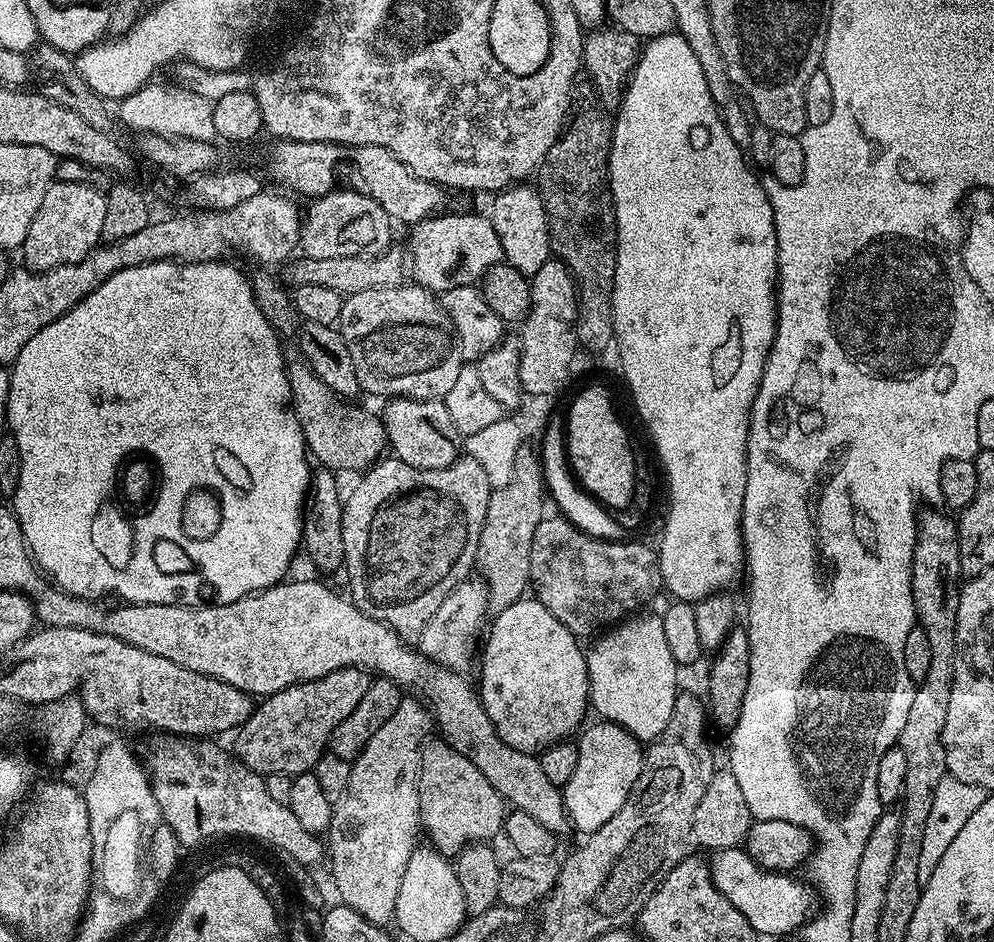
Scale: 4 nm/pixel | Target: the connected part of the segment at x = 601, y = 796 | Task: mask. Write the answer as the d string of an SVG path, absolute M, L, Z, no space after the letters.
M601 720L595 723L581 731L583 734L576 744L578 763L562 786L568 819L584 834L596 832L622 808L644 768L645 751L641 741L616 723Z

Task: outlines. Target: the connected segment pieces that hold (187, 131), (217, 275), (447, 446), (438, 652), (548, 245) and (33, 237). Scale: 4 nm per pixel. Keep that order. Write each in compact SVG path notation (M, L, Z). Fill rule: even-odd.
M169 82L169 84L156 83L146 83L138 90L134 90L134 94L130 94L126 99L119 101L120 118L126 125L137 128L137 133L140 134L153 132L159 136L189 136L192 140L206 141L211 141L216 136L214 122L212 121L213 101L201 98L198 94L194 94L194 90L181 88L175 82Z
M159 260L118 270L118 274L106 278L102 286L82 298L78 306L50 322L50 326L42 326L42 330L22 346L22 354L18 354L10 366L8 377L6 419L12 427L9 428L10 435L16 440L20 455L20 477L16 491L10 497L10 507L16 513L32 559L38 562L41 573L51 583L60 591L82 599L99 601L113 592L117 601L125 604L185 604L199 608L201 604L238 602L253 592L281 583L289 575L288 567L296 552L298 556L302 544L310 453L290 407L292 395L288 385L288 364L280 343L281 337L255 301L249 277L244 277L232 262L207 260L201 264L181 264L175 260ZM133 454L151 457L158 469L158 487L147 511L127 520L118 509L108 505L108 495L111 492L113 495L118 473Z
M398 396L387 401L382 415L387 447L392 448L395 459L422 470L445 468L462 454L462 437L450 418L443 399L412 400L409 396Z
M483 579L463 580L461 584L454 586L454 590L450 590L450 594L446 594L446 599L443 600L442 606L438 606L434 618L426 622L422 634L415 640L415 647L426 658L438 662L438 666L444 666L461 674L467 673L469 671L467 668L471 664L473 667L474 659L477 657L478 645L481 643L488 615L490 616L488 588Z
M521 182L513 187L497 192L491 197L492 212L490 219L494 226L494 234L502 242L504 260L514 266L523 276L532 277L538 274L541 266L552 256L552 243L548 237L548 215L539 191L535 187L527 188L527 183Z
M56 180L46 190L30 230L22 245L24 252L23 267L30 272L45 272L58 266L82 262L101 243L102 222L106 215L106 198L104 193L86 186L82 182L62 182Z

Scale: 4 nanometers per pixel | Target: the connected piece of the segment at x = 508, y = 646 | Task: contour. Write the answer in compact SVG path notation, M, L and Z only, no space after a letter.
M521 598L516 600L510 606L499 609L495 613L495 616L491 621L490 627L487 629L486 639L482 644L482 655L478 660L478 668L480 664L480 684L478 680L480 701L484 703L484 709L490 718L490 722L494 722L494 730L498 730L498 738L502 738L502 742L506 742L506 746L514 746L514 750L539 754L552 744L567 741L571 737L568 735L577 727L576 732L585 723L584 715L589 715L590 712L590 701L588 698L588 658L585 649L583 647L580 649L581 641L577 636L566 626L562 626L562 622L558 622L558 618L554 618L554 614L550 614L550 610L546 610L546 606L542 606L539 600L535 598Z

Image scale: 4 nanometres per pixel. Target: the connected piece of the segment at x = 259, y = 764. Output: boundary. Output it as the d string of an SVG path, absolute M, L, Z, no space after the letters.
M343 668L334 670L317 680L307 680L301 684L291 684L286 690L265 696L253 707L250 718L240 725L236 736L235 755L250 770L267 774L281 772L287 776L301 776L303 772L315 769L318 758L329 747L338 722L342 722L362 702L362 694L372 685L373 677L363 668Z

